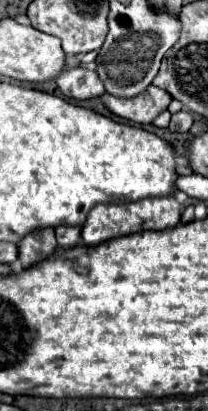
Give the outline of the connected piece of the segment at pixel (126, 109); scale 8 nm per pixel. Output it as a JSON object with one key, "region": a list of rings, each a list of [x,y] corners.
{"region":[[[149,85],[143,93],[139,93],[133,99],[119,99],[119,97],[113,97],[113,95],[105,93],[101,97],[101,101],[111,109],[111,113],[115,113],[123,119],[129,119],[133,123],[147,125],[159,113],[163,113],[169,107],[171,97],[169,97],[167,91],[163,91],[155,85]]]}

